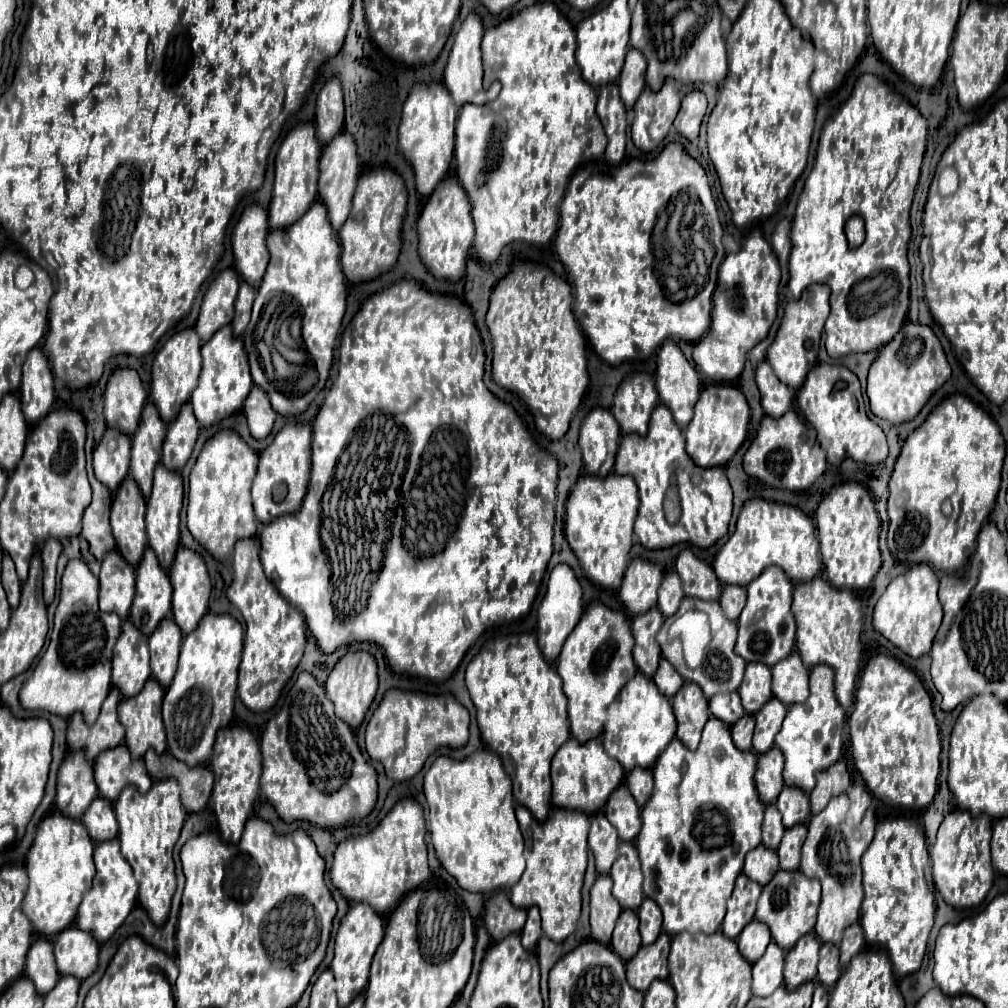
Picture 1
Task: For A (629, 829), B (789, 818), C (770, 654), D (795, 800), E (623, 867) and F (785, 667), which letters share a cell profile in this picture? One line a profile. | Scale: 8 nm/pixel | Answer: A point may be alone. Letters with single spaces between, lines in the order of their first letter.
A
B D
C
E
F

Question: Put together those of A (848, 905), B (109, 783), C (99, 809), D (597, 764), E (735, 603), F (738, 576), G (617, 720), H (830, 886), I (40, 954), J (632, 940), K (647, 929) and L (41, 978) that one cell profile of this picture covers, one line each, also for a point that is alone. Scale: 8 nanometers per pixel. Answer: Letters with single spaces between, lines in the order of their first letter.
A H
B
C
D
E
F
G
I L
J
K

